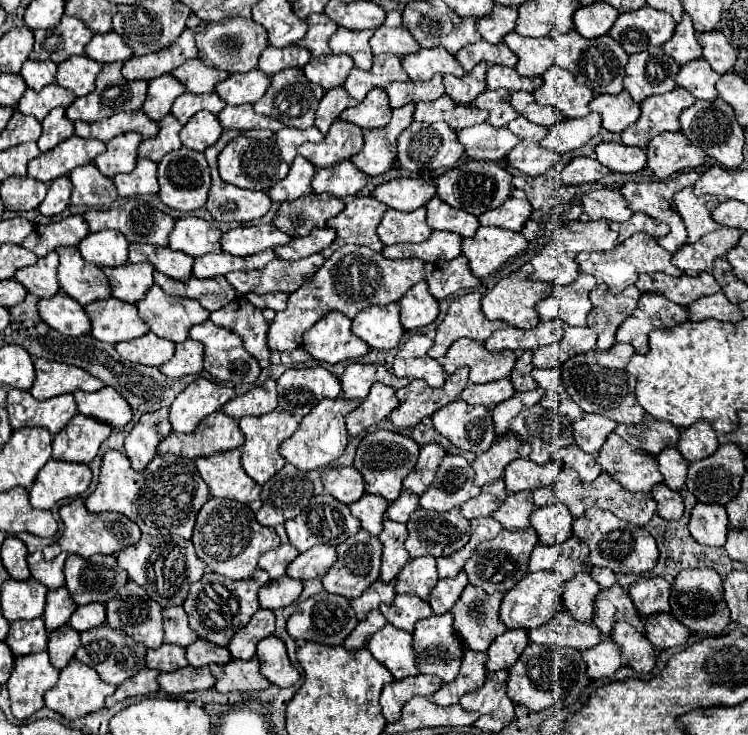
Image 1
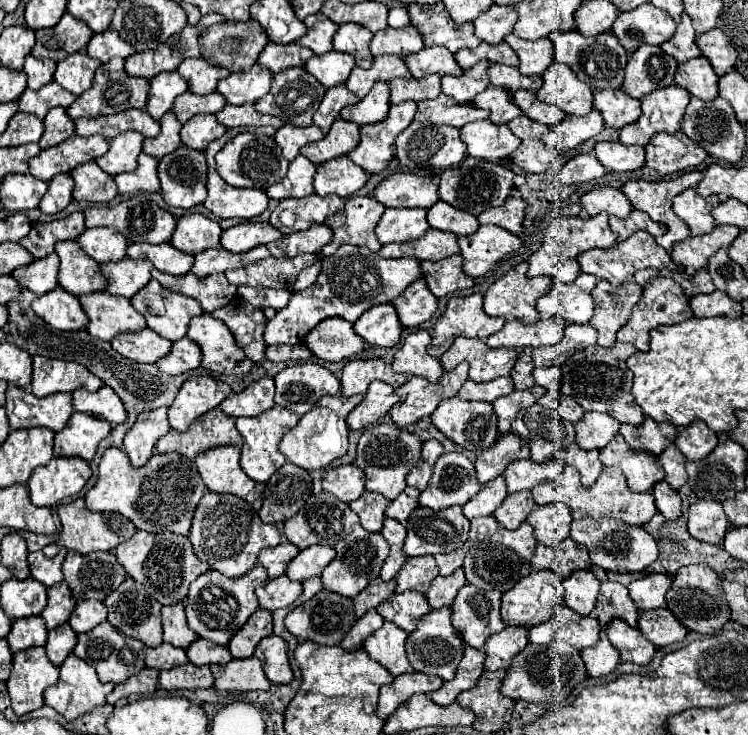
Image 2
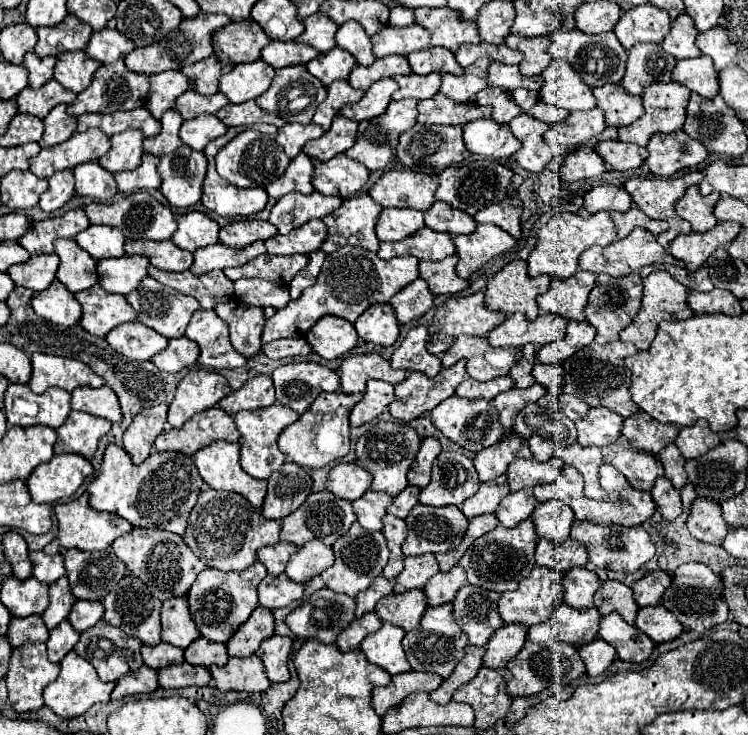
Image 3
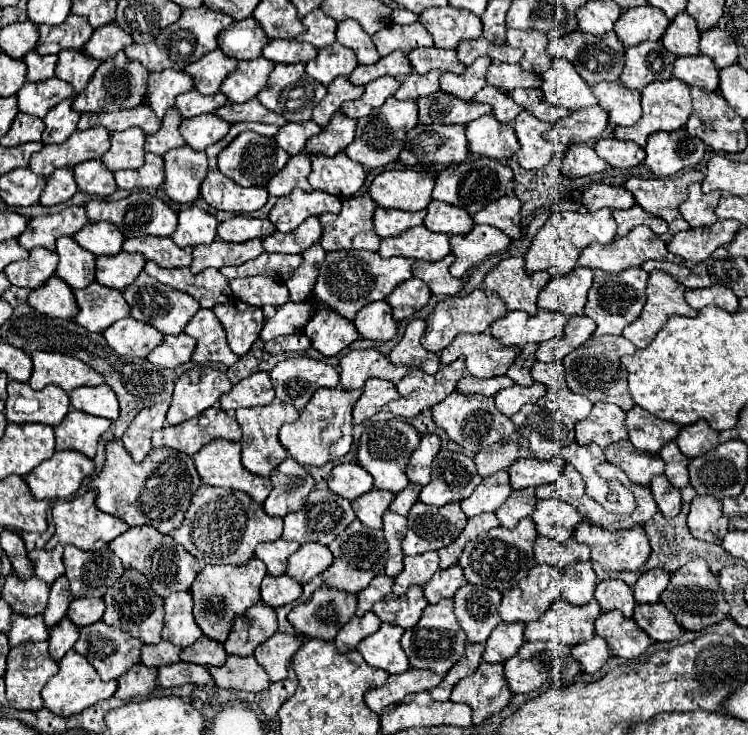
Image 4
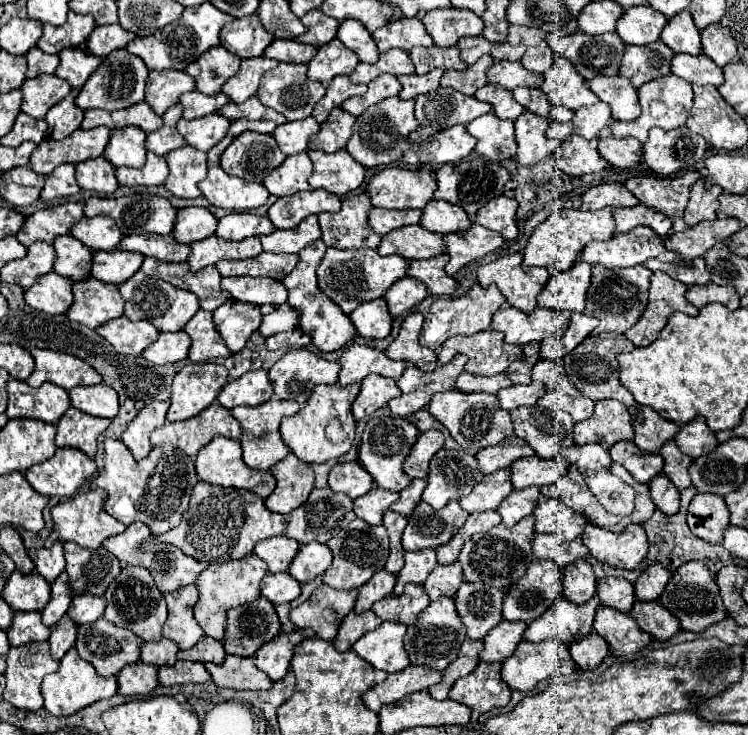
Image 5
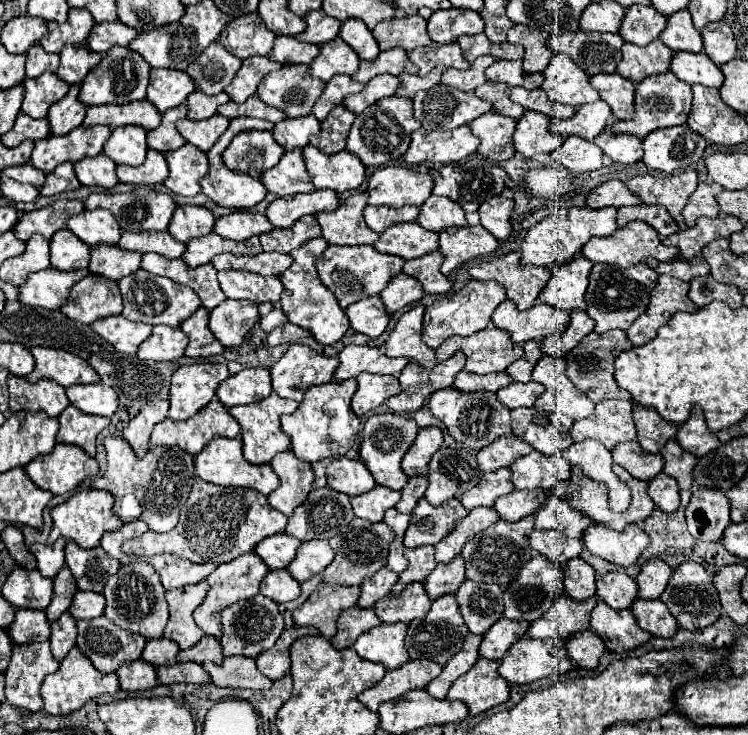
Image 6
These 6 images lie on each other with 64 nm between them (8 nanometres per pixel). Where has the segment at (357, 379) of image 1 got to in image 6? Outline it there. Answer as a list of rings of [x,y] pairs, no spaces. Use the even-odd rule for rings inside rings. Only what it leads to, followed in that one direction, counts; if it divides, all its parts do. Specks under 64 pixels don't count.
[[[348,344],[338,354],[340,364],[334,372],[336,380],[348,380],[356,378],[360,372],[370,374],[392,374],[398,376],[398,372],[408,364],[406,358],[388,358],[380,348],[372,346],[354,346]]]

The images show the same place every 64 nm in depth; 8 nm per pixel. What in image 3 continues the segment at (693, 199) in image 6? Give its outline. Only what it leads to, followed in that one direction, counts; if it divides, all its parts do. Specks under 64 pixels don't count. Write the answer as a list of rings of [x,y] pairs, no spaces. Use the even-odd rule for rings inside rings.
[[[688,186],[686,194],[676,204],[676,214],[688,220],[694,232],[708,232],[718,222],[712,214],[718,198],[720,198],[718,192],[702,196],[698,192],[698,186]]]

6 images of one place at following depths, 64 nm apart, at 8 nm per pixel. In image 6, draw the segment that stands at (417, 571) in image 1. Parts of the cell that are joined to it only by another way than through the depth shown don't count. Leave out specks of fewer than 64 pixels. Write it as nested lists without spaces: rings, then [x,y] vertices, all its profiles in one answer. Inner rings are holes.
[[[418,546],[412,550],[406,550],[404,556],[408,558],[408,568],[398,576],[398,582],[394,584],[394,594],[400,594],[402,588],[410,582],[424,582],[426,576],[436,568],[434,560],[434,546]]]

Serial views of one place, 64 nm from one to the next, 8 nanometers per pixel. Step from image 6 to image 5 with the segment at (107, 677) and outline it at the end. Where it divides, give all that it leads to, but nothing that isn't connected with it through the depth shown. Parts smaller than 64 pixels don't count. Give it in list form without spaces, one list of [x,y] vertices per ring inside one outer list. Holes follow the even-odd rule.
[[[76,648],[68,650],[68,654],[60,660],[60,668],[54,674],[48,674],[42,682],[42,696],[44,696],[44,708],[54,716],[70,716],[78,710],[86,708],[92,702],[112,698],[118,692],[116,676],[102,678],[92,664],[82,660],[76,652]]]

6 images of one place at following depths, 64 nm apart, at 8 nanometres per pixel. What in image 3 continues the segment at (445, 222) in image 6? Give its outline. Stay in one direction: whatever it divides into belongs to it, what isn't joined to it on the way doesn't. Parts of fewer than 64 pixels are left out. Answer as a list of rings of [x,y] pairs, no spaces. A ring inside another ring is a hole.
[[[434,202],[426,210],[426,226],[436,232],[448,232],[452,236],[470,234],[472,230],[476,230],[476,222],[472,216],[444,202]]]

